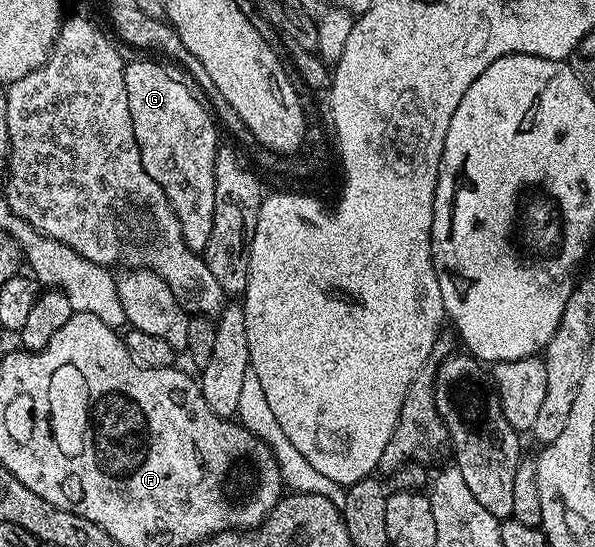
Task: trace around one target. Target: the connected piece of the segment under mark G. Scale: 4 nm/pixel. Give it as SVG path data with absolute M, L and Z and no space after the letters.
M148 56L125 61L124 79L130 120L134 124L134 140L142 156L142 168L146 168L146 173L164 189L179 216L186 244L191 250L203 252L206 240L210 240L210 228L214 228L217 123L213 111L201 101L197 91L183 77L175 78L163 64L163 61Z

